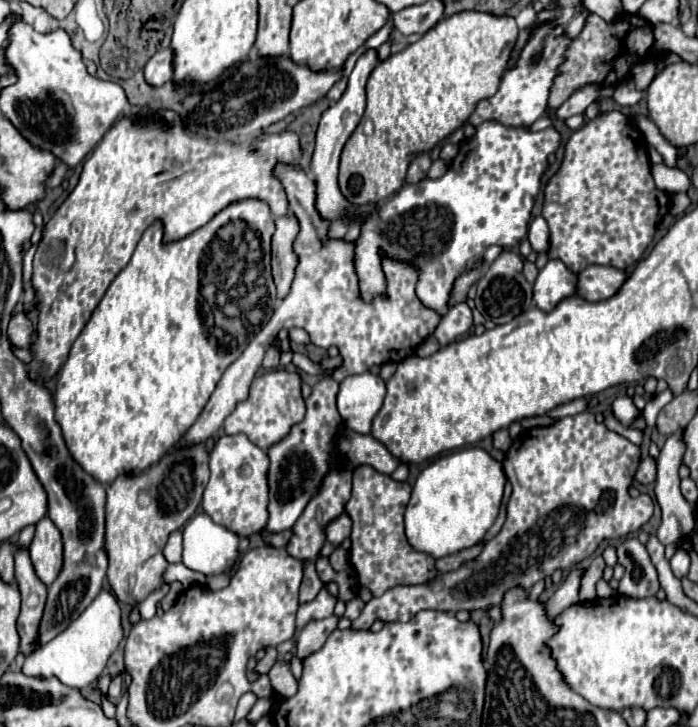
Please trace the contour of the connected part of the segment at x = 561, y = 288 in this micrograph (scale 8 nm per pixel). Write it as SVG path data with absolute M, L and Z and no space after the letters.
M549 259L533 283L533 299L541 311L553 311L559 301L577 293L577 277L559 259Z

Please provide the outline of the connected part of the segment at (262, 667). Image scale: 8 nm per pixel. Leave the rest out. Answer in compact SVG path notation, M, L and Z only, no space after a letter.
M267 649L267 655L257 663L257 667L255 667L255 671L257 673L269 673L269 669L275 665L275 661L277 661L277 651L275 649Z

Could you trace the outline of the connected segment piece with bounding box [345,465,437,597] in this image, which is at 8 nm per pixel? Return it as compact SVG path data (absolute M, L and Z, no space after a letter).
M359 465L353 471L353 491L345 511L353 519L351 533L351 563L357 571L361 587L371 589L373 597L383 595L397 585L427 583L437 575L435 559L427 553L415 551L405 537L403 513L409 503L411 485L393 481L389 475L375 471L373 467Z

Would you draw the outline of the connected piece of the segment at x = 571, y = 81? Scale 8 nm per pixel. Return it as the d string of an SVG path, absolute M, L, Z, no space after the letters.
M589 13L581 33L569 39L563 63L553 79L551 93L549 93L549 111L555 111L561 103L565 103L577 89L585 85L599 85L599 87L617 87L625 79L631 77L631 69L639 63L653 59L657 65L657 75L671 63L681 61L675 53L661 53L653 55L653 25L637 13L621 13L613 21L605 21L603 17Z

